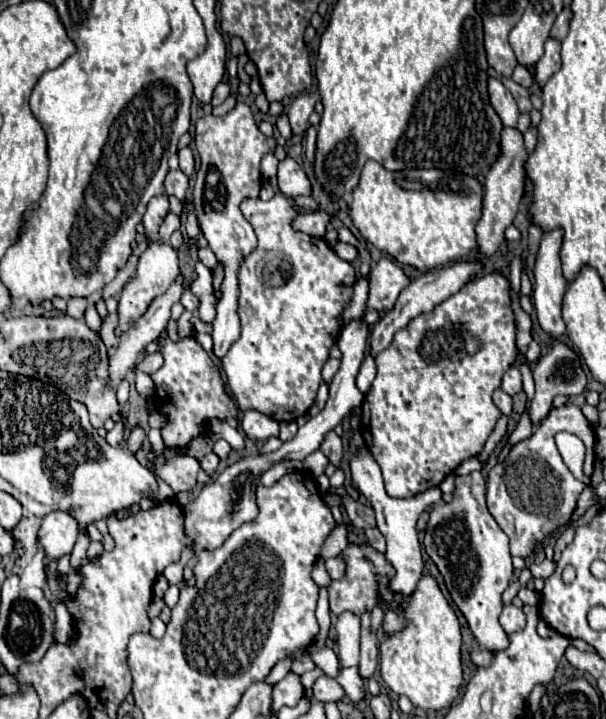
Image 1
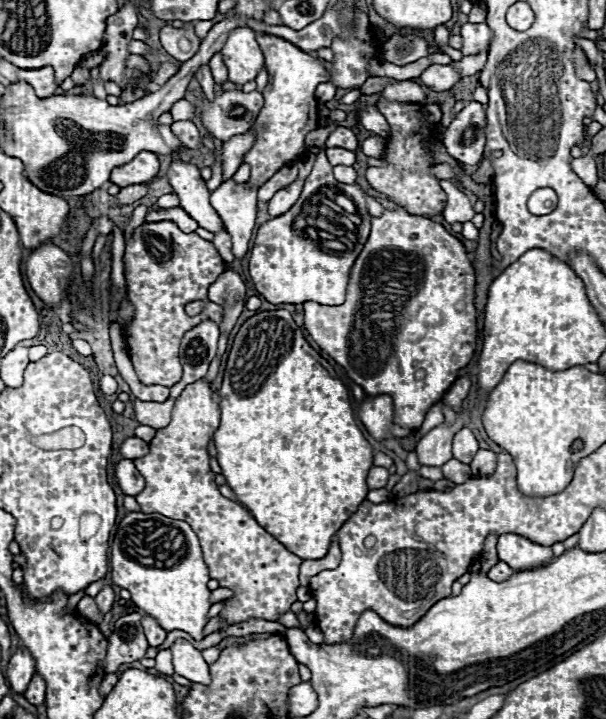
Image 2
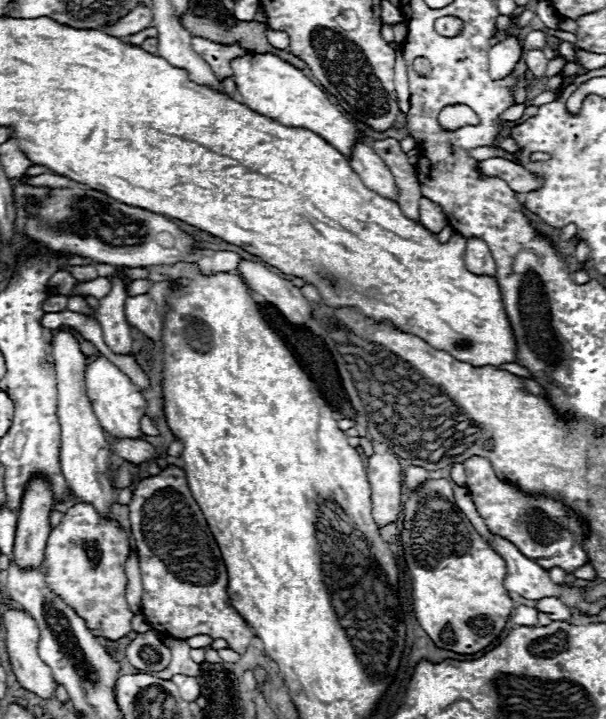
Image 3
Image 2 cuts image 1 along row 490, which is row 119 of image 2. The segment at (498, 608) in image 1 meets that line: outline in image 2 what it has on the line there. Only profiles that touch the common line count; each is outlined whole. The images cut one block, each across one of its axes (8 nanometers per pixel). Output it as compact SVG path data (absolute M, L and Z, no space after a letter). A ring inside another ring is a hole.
M468 102L460 114L452 120L446 130L446 138L442 140L448 154L456 158L460 164L476 166L482 160L482 152L486 146L486 114L480 102Z

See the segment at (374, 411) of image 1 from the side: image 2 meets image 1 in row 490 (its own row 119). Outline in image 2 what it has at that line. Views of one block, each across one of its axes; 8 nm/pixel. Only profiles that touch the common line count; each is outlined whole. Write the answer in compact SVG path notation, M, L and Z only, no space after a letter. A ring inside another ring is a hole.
M382 98L378 100L376 106L390 124L390 140L382 154L388 166L368 168L366 180L374 190L386 194L390 200L394 200L398 206L402 206L410 214L420 214L420 216L440 214L446 206L446 194L438 178L428 174L428 170L432 168L432 158L424 150L424 142L434 138L434 126L430 126L424 120L424 108L418 104L398 104L398 102L392 104L392 102L384 102Z

